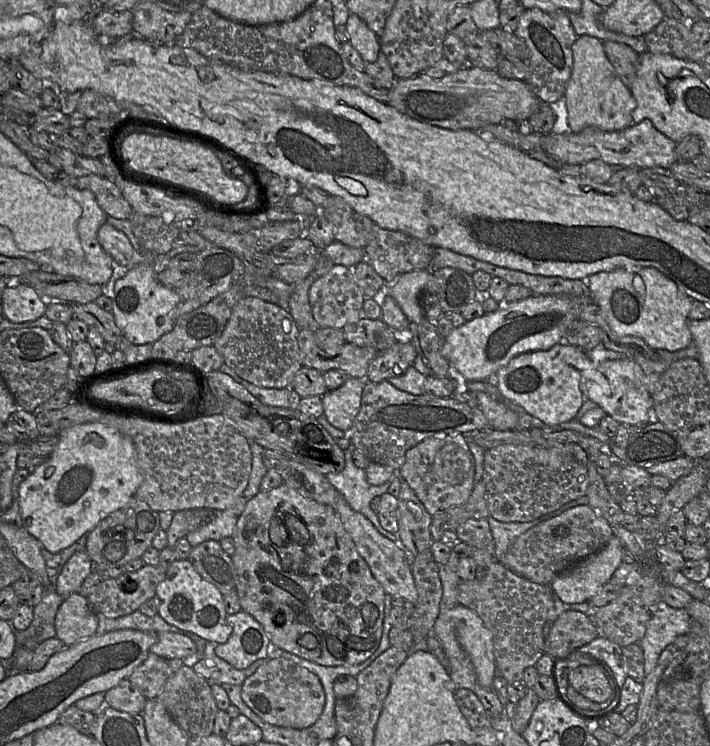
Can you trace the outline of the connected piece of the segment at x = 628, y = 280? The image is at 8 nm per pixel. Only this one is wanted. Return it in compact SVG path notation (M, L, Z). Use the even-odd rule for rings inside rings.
M625 267L602 271L590 275L585 282L590 296L618 336L636 336L654 350L670 352L684 349L692 343L688 316L693 300L657 269Z

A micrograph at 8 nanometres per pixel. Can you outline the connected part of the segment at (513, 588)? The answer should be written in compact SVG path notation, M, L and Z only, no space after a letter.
M499 562L485 569L484 576L460 582L458 604L473 610L492 632L497 673L507 683L522 682L525 669L545 654L548 628L559 616L550 585L533 583Z

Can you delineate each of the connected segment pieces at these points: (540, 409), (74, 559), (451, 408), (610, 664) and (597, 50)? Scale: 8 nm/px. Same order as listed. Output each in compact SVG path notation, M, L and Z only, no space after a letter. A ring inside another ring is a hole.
M561 342L549 350L533 351L514 357L505 367L499 369L488 381L496 386L501 395L523 407L531 416L548 425L560 425L576 419L586 397L581 390L581 372L565 362L565 349L568 345Z
M85 550L75 552L56 577L54 590L63 598L80 590L94 564Z
M367 381L360 411L351 427L351 443L371 462L389 466L397 474L405 462L407 451L423 440L469 434L486 428L490 427L479 407L469 407L452 397L413 395L397 389L389 381Z
M599 636L589 644L580 647L576 652L591 655L594 659L603 662L613 672L618 687L623 686L628 674L624 668L620 646Z
M581 35L572 45L572 53L572 72L562 98L567 109L570 131L578 133L588 127L618 131L632 126L636 100L608 60L604 43L595 37Z

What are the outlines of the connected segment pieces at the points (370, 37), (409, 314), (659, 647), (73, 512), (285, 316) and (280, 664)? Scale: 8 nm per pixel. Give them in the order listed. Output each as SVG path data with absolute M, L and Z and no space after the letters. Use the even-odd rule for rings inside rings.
M350 13L345 26L348 42L360 53L363 60L367 63L376 61L381 51L379 37L353 13Z
M429 269L405 273L389 285L389 294L410 322L418 323L425 318L419 295L426 286L430 274Z
M661 600L653 606L644 637L639 642L644 652L645 675L657 666L661 652L683 634L689 635L692 619L685 608L676 609Z
M90 422L69 427L59 434L59 442L54 451L46 458L46 460L38 466L20 485L19 487L19 507L21 512L21 523L27 531L36 538L51 553L60 553L81 536L88 534L97 524L109 514L117 511L128 503L135 495L136 490L142 482L142 475L136 461L136 449L132 440L121 433L115 427L100 423Z
M245 296L233 307L225 329L213 346L223 356L225 364L242 379L264 388L291 388L295 374L303 367L298 345L299 331L287 309L257 297Z
M273 658L260 666L241 685L245 704L265 722L286 728L306 729L321 716L326 695L320 679L306 668L285 658Z

